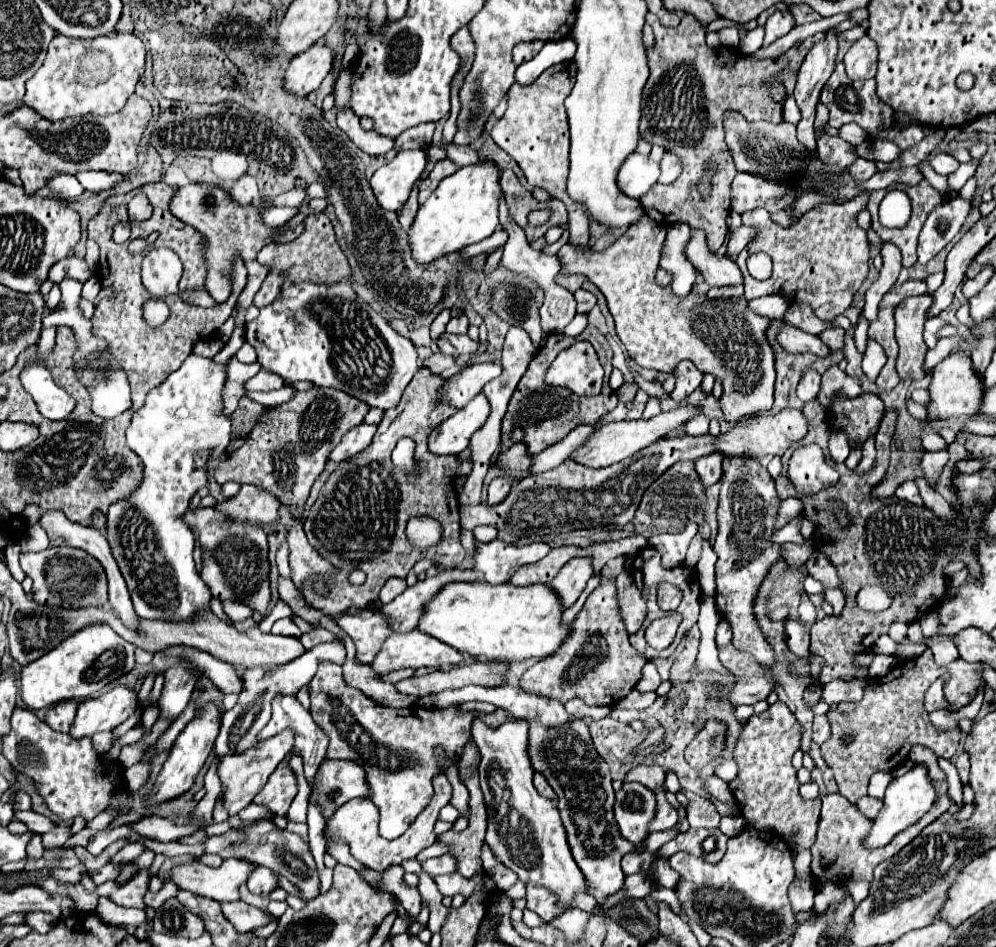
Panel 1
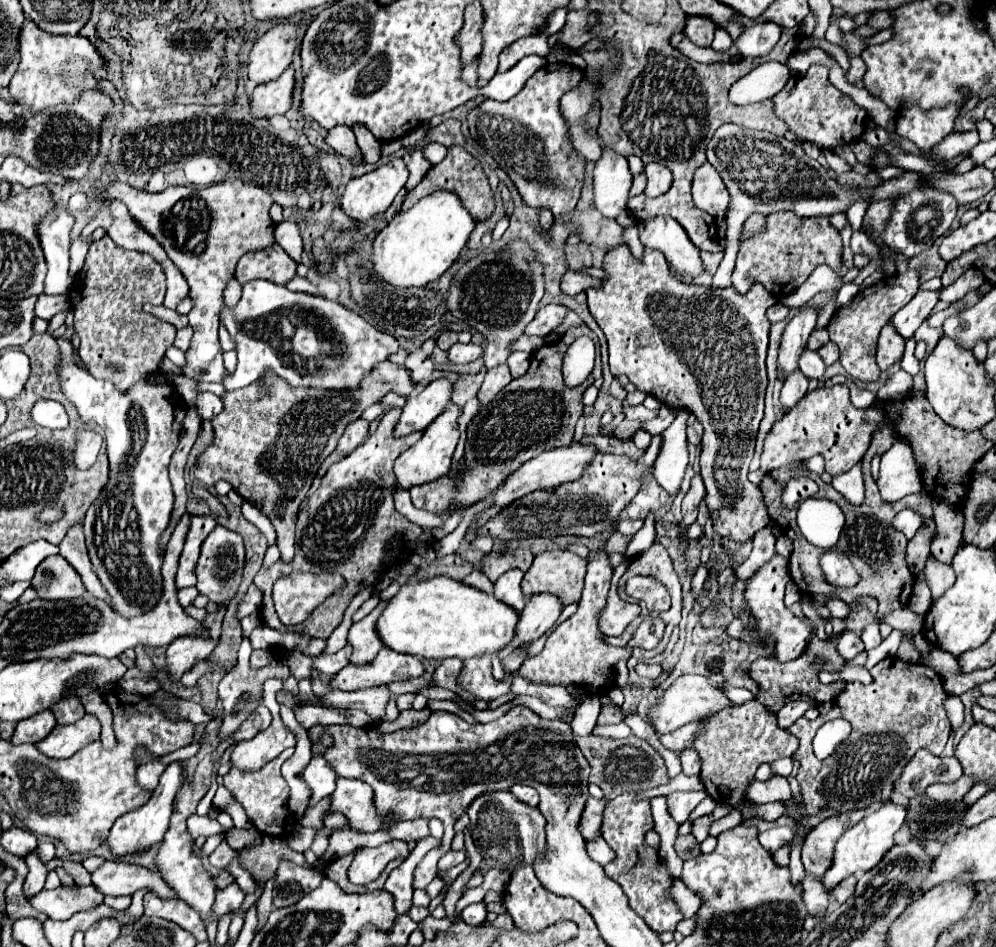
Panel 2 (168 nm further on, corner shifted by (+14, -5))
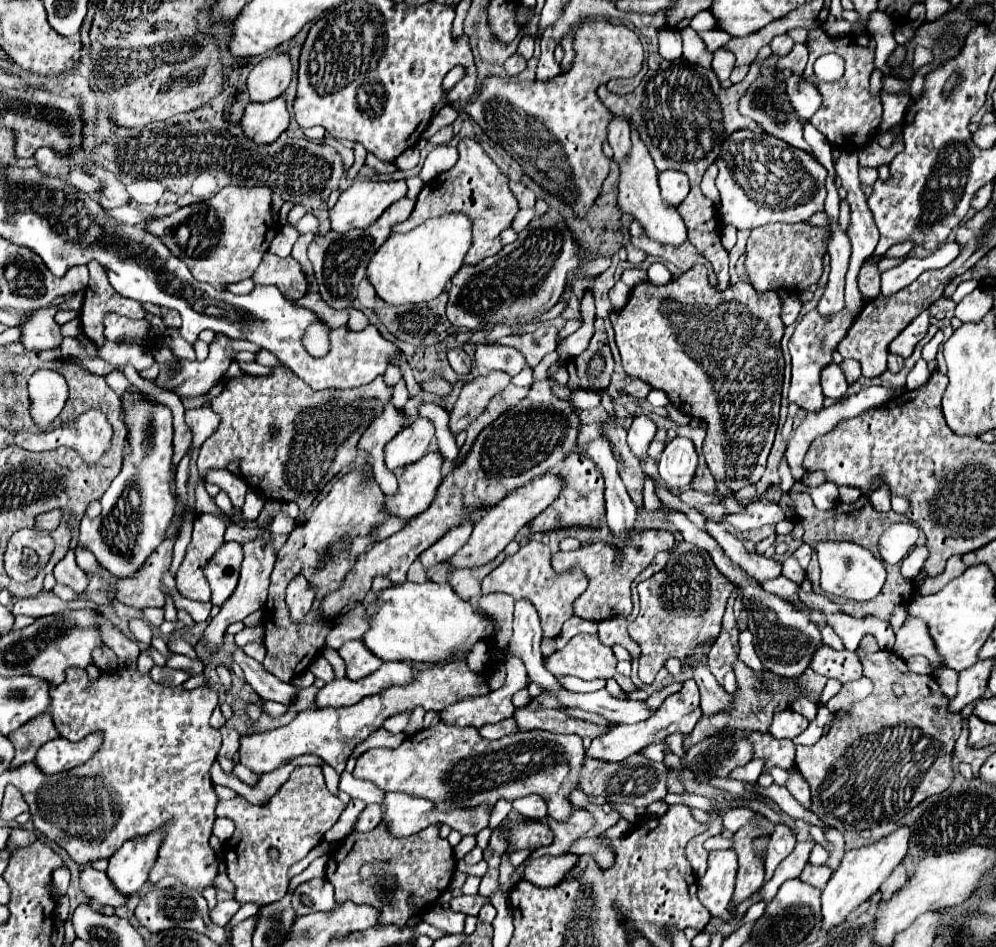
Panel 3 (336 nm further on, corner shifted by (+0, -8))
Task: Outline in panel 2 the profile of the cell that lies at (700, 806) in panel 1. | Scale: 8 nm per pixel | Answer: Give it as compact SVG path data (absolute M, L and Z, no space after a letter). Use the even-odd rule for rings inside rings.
M702 816L694 822L694 828L692 828L692 834L698 842L704 842L708 838L708 828L710 828L710 818L708 816Z

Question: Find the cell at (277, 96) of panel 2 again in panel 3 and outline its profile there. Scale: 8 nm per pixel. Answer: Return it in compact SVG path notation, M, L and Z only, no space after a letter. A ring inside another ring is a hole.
M284 95L266 103L250 103L242 117L244 135L256 143L272 143L290 125L290 113Z

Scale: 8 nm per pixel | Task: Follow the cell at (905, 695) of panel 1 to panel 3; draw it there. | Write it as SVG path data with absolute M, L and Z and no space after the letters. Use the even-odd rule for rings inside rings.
M880 649L872 655L860 655L864 675L874 681L874 691L854 703L850 711L838 711L834 723L830 723L822 739L812 745L796 747L796 769L808 781L812 789L812 813L816 813L826 825L836 829L872 829L882 821L900 821L906 811L922 803L926 797L942 793L952 781L950 759L954 743L962 731L960 713L950 713L950 699L940 691L932 675L916 675L906 669L906 663L888 649ZM894 683L904 687L904 695L894 695Z

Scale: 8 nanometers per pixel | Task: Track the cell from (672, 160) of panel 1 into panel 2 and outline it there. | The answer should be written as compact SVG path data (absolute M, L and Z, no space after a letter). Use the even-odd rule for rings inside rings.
M658 162L646 164L646 176L648 176L648 184L644 190L646 196L656 198L656 196L668 192L668 188L672 184L672 172L664 164L658 164Z

